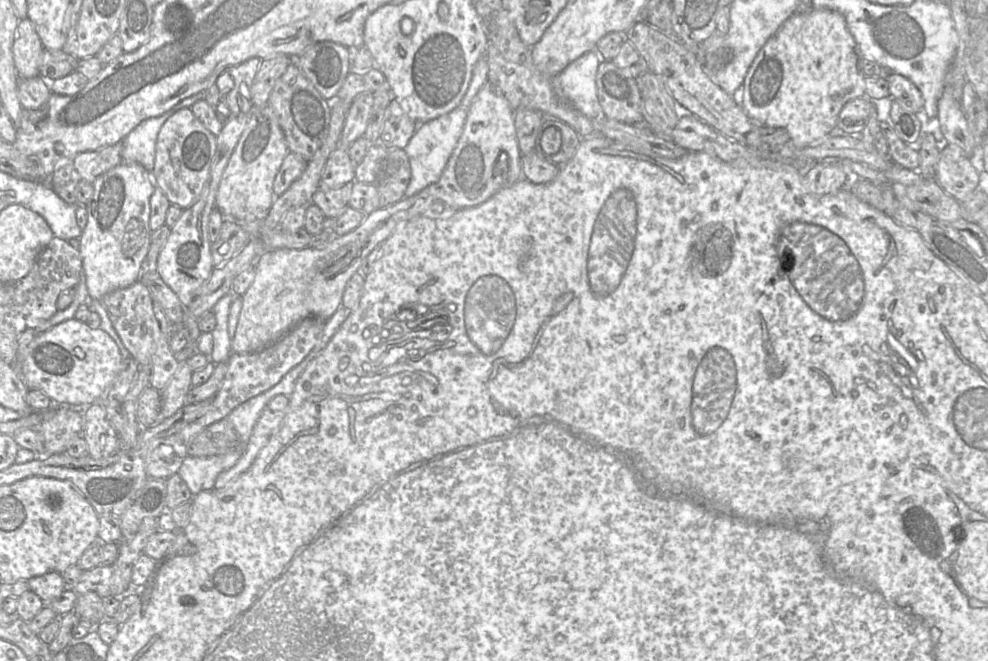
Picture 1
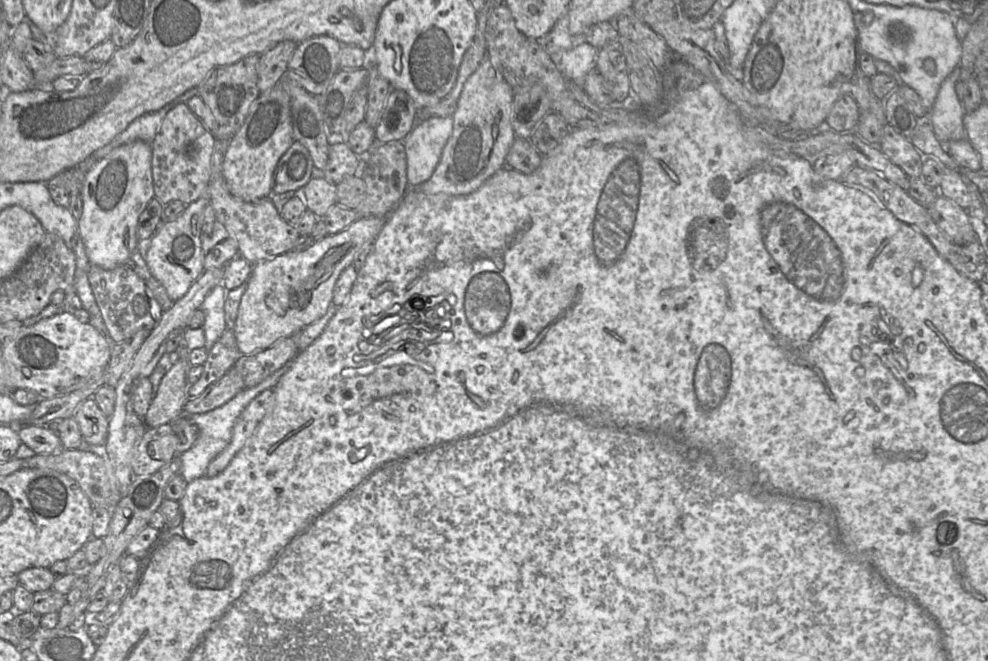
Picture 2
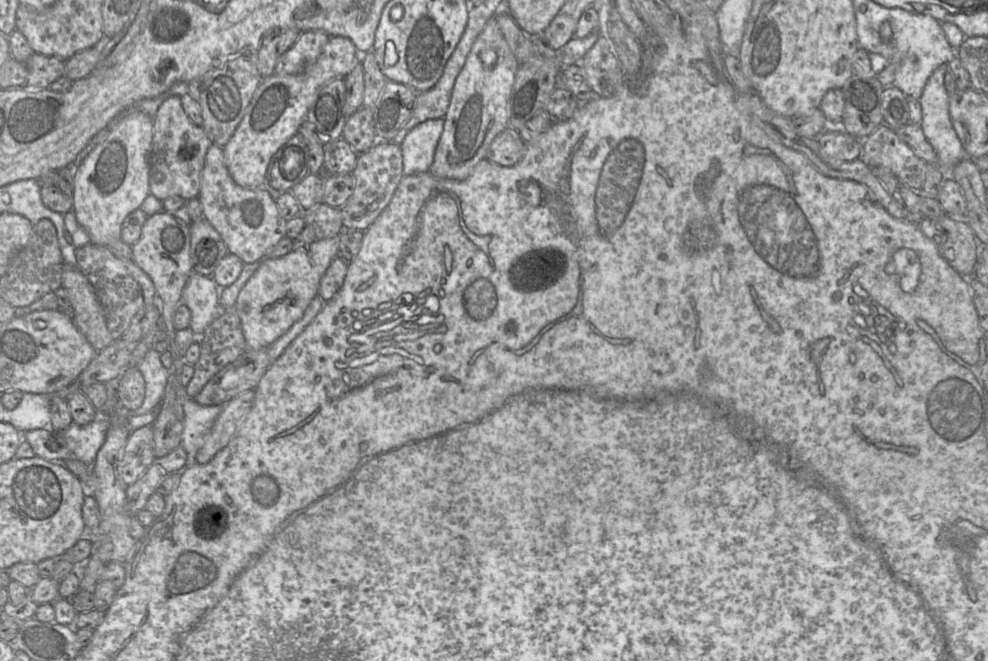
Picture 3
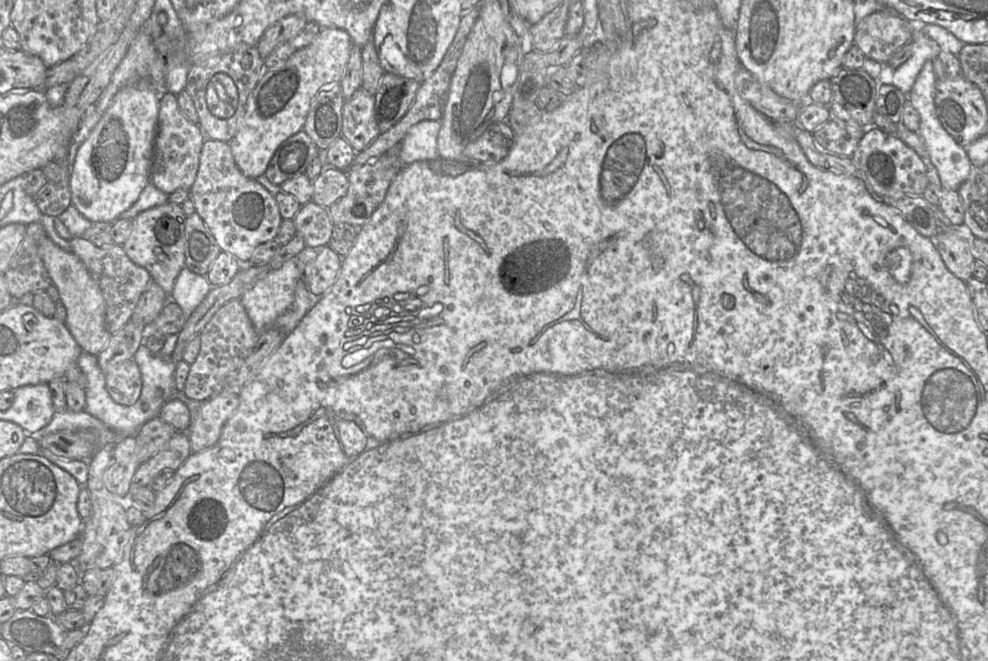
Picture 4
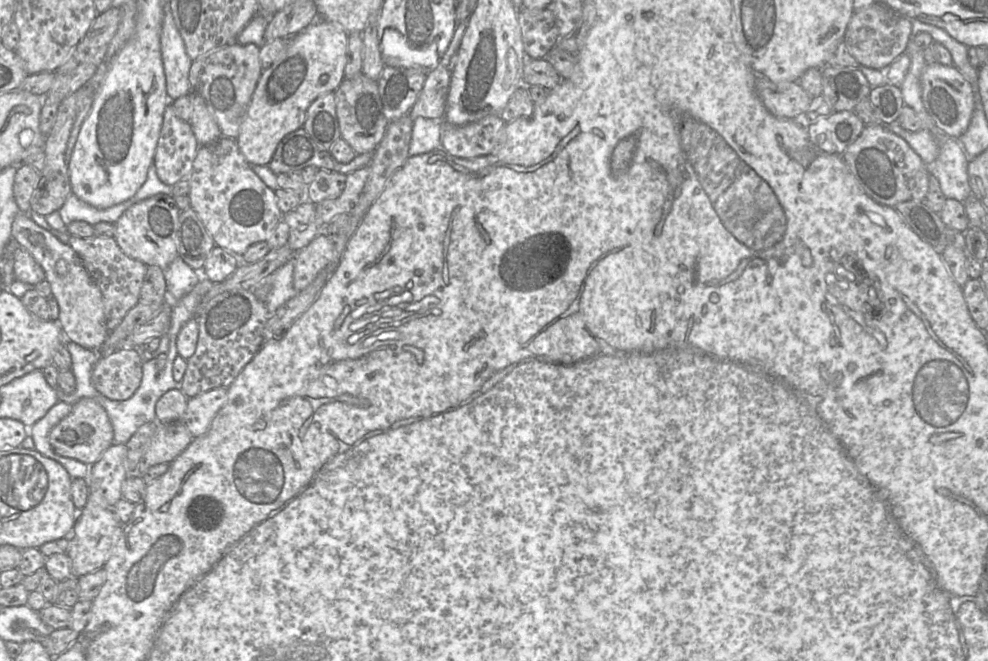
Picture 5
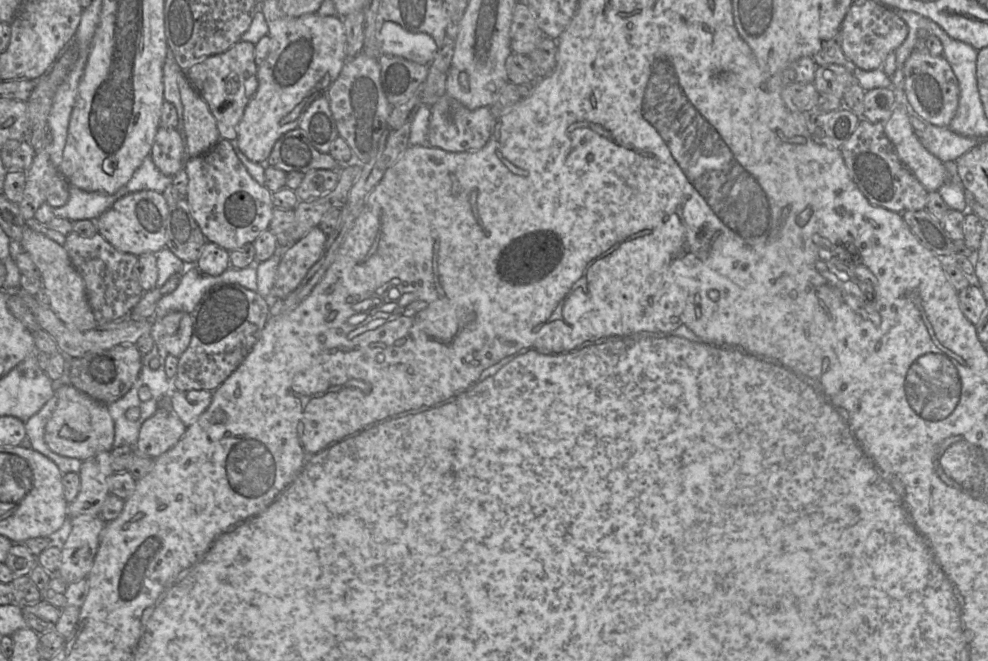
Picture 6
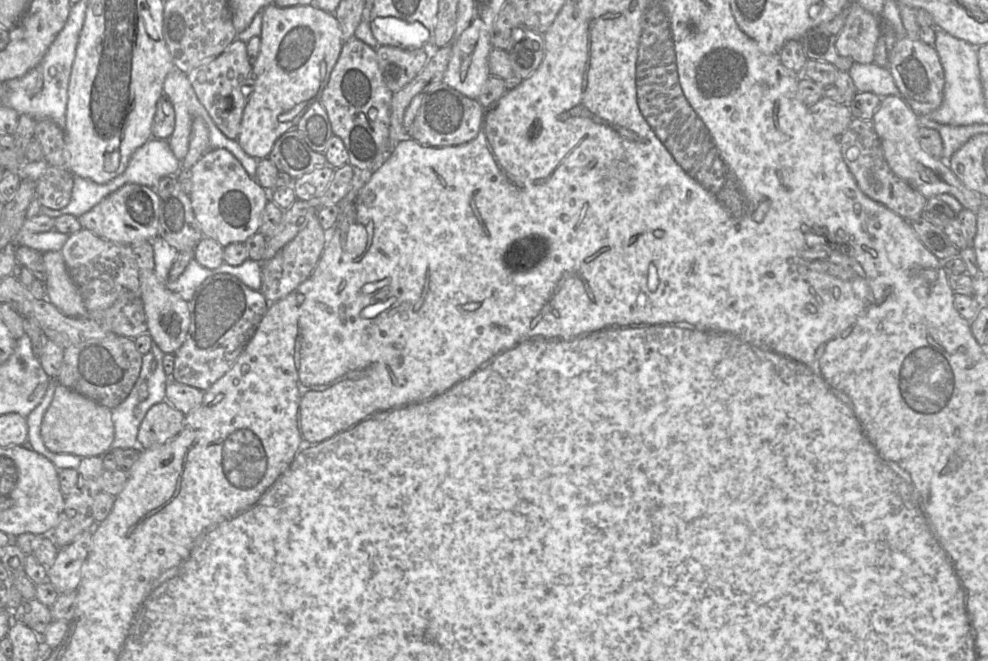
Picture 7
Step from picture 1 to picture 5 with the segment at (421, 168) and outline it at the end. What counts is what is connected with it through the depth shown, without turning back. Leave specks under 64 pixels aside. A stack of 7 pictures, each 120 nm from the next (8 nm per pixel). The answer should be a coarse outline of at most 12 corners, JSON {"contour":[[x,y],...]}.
{"contour":[[442,119],[413,120],[409,155],[441,148]]}

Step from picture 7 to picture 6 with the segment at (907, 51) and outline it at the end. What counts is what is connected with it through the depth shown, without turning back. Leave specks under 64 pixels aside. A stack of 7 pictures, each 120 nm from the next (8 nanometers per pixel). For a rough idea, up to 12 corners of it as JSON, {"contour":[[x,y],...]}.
{"contour":[[914,49],[904,93],[926,123],[949,128],[959,85],[944,56]]}

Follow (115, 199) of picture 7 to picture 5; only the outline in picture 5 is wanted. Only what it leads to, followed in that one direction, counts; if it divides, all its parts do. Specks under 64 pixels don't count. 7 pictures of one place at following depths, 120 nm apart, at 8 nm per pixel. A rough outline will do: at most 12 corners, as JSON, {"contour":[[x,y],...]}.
{"contour":[[156,194],[115,222],[124,254],[165,270],[178,256],[180,209]]}

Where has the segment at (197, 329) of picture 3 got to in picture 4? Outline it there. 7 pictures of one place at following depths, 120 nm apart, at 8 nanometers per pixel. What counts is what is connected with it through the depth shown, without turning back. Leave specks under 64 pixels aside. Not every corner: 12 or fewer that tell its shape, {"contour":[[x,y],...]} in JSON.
{"contour":[[184,267],[169,299],[187,320],[212,286]]}

